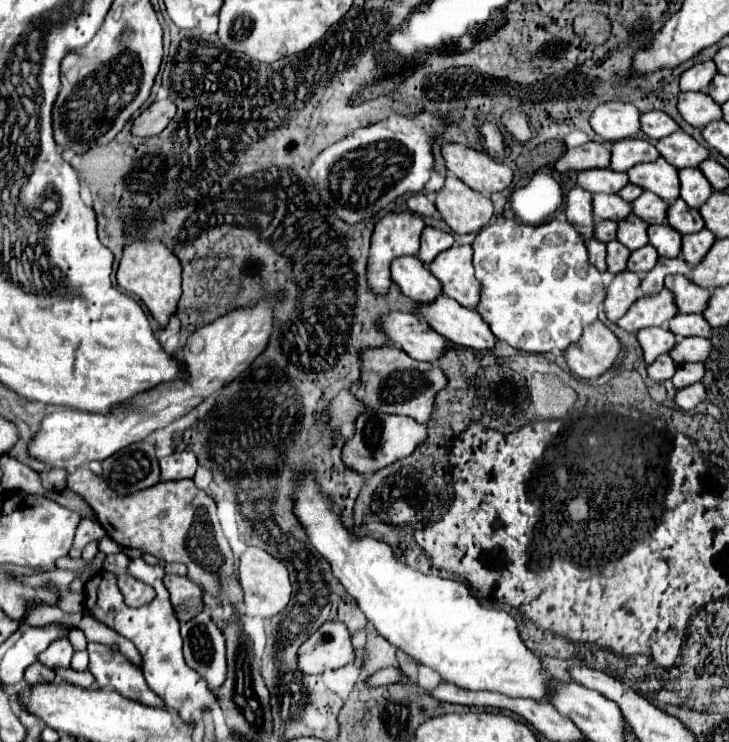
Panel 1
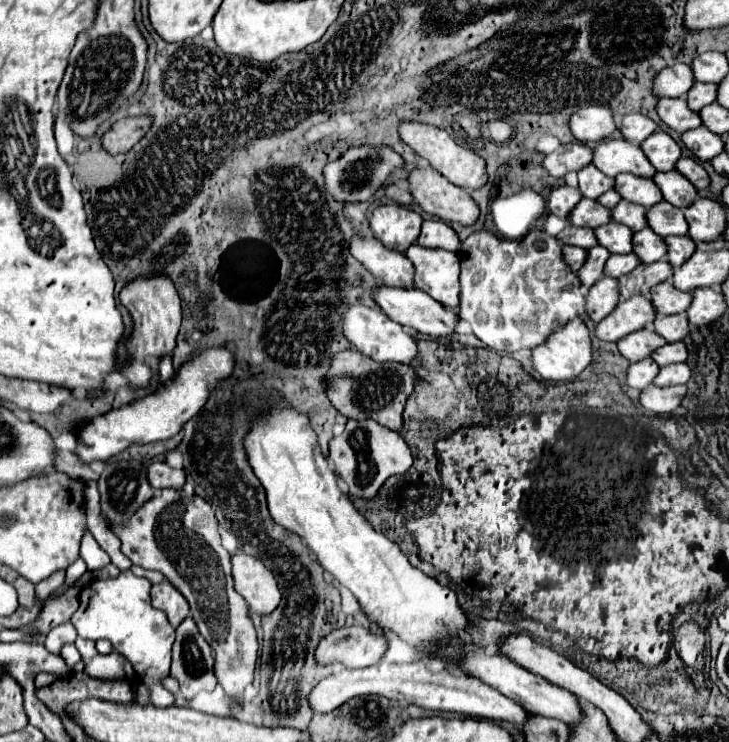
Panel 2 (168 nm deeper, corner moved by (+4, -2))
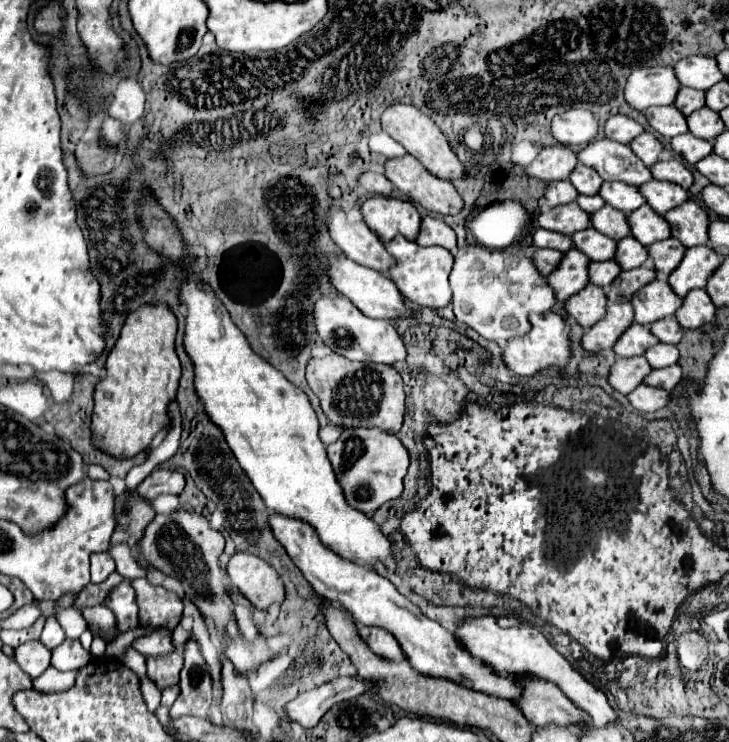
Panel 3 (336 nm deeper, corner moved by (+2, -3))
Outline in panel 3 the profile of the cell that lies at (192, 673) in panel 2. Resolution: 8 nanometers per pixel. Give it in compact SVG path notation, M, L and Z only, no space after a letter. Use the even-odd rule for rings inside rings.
M191 640L185 646L183 656L185 656L185 666L181 670L181 694L171 706L169 716L171 718L181 718L181 716L207 718L207 710L213 700L211 676L195 640Z

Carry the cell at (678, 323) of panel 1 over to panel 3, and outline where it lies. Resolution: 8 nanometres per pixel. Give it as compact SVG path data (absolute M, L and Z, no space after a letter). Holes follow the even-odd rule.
M673 316L653 322L651 332L655 332L655 338L663 344L677 344L683 336L683 328L677 324L677 320Z

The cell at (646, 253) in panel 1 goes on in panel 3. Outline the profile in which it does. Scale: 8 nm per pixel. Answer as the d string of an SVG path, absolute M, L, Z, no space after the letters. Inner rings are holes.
M605 260L605 262L591 262L589 264L589 282L593 282L599 288L609 288L611 280L619 276L621 268L615 260Z

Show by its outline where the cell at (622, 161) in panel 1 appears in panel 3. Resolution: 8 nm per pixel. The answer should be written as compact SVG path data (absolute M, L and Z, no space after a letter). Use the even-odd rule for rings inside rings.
M593 140L577 152L577 160L599 172L603 180L619 180L629 186L641 186L651 180L647 166L631 152L629 146L615 140Z

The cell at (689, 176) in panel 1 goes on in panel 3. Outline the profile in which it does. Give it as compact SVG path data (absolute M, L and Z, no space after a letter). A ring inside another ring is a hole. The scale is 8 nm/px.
M649 180L647 184L639 186L639 194L661 216L667 210L671 210L687 200L687 192L683 188L679 188L677 184L671 184L671 182L667 184L667 182L659 182L659 180Z

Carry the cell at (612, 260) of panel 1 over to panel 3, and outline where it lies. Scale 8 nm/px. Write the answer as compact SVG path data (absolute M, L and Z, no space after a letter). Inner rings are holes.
M567 250L563 254L563 264L559 264L559 268L547 276L547 282L551 288L555 288L559 302L565 302L569 296L587 286L587 266L587 256L583 256L579 250Z

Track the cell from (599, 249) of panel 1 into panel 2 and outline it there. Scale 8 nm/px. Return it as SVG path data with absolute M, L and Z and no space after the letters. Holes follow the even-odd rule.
M563 245L563 259L567 261L567 265L573 269L573 271L579 271L585 263L585 253L587 249L583 247L573 247L573 245Z

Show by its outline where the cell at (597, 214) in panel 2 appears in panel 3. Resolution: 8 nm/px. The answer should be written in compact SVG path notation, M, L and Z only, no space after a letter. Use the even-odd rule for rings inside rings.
M571 202L541 212L537 216L537 226L561 234L573 234L577 230L585 230L587 226L591 226L591 216L583 212L575 202Z

